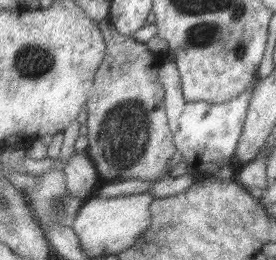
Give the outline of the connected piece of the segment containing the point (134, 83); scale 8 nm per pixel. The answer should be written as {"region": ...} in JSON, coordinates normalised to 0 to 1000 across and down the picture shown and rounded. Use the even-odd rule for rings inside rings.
{"region":[[[395,73],[351,92],[388,188],[337,312],[337,358],[308,404],[319,435],[319,562],[308,585],[344,623],[359,681],[377,700],[460,685],[536,700],[583,692],[620,665],[612,612],[641,585],[594,408],[594,331],[576,304],[576,254],[591,219],[540,192],[529,165],[496,162],[482,138],[431,131]]]}

